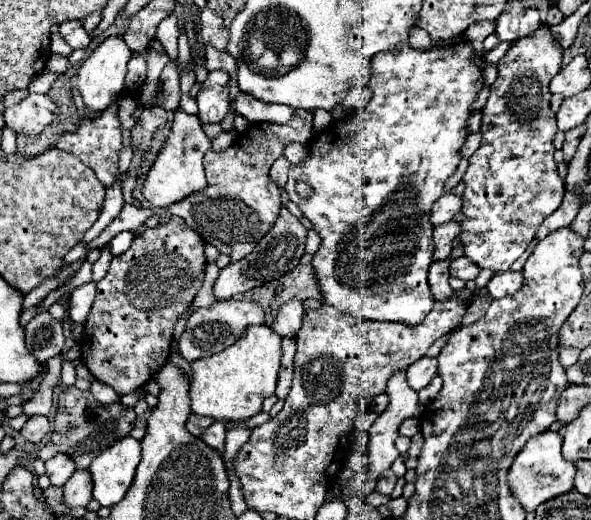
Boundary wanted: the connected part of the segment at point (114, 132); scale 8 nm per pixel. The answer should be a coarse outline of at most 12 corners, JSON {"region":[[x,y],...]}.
{"region":[[118,103],[80,121],[56,147],[76,155],[104,187],[116,179]]}

